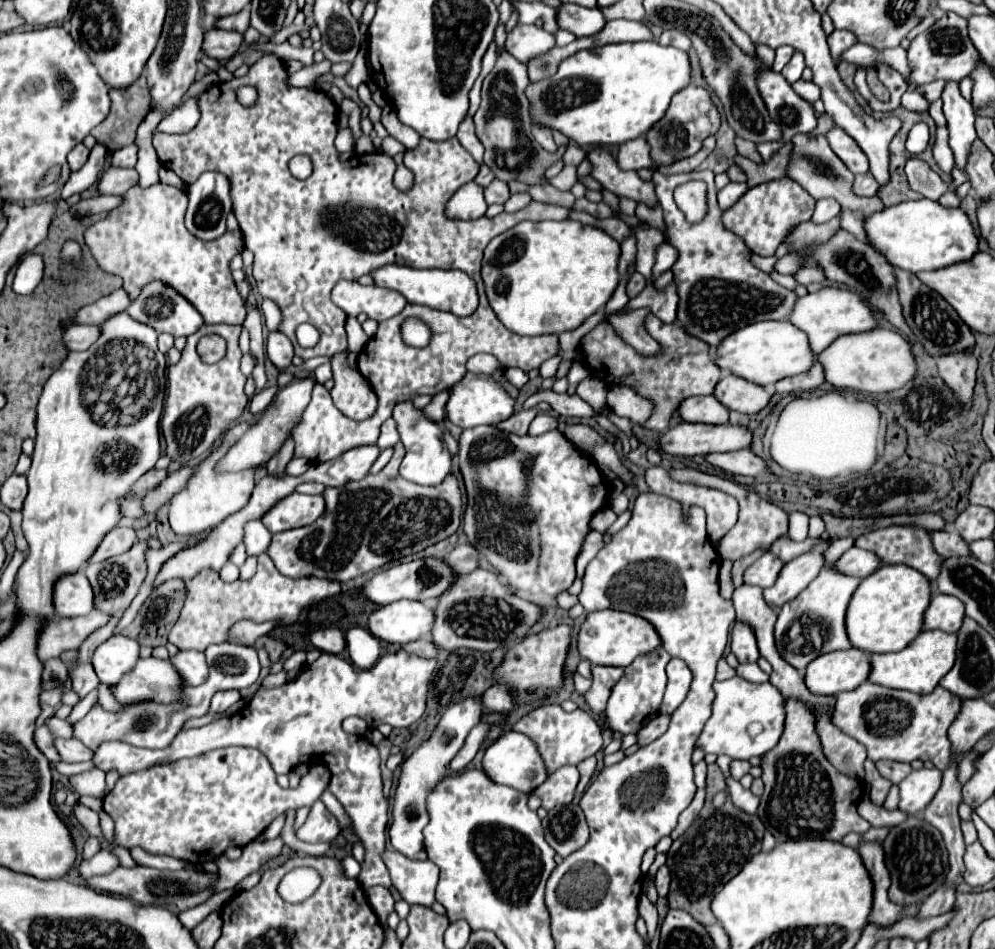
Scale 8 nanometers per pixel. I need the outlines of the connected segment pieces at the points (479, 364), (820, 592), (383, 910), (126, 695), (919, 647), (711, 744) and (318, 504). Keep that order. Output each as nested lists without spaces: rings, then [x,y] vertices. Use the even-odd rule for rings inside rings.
[[[477,354],[467,362],[467,370],[479,374],[493,374],[497,370],[497,360],[491,354]]]
[[[823,566],[821,574],[797,598],[783,604],[773,634],[777,652],[785,662],[789,662],[799,672],[805,672],[807,664],[817,656],[851,648],[851,642],[845,634],[845,610],[859,582],[859,578],[843,576],[831,566]]]
[[[373,886],[365,894],[367,894],[367,900],[373,906],[377,918],[381,920],[381,924],[387,926],[387,922],[385,922],[387,920],[387,914],[393,912],[393,904],[395,904],[391,892],[387,888],[383,888],[383,886]]]
[[[143,658],[133,666],[121,682],[113,684],[109,690],[119,704],[155,700],[155,702],[173,702],[181,698],[183,680],[169,660]]]
[[[941,630],[921,632],[901,652],[871,654],[871,672],[869,672],[867,680],[873,684],[879,684],[879,686],[895,688],[895,690],[929,694],[939,684],[939,680],[953,668],[955,650],[957,650],[957,636],[955,634],[947,634]]]
[[[735,676],[723,682],[713,682],[713,692],[711,718],[707,720],[707,728],[699,734],[695,748],[701,748],[705,754],[727,754],[735,760],[749,760],[751,756],[763,756],[777,744],[785,722],[785,700],[777,688],[769,682],[753,684]]]
[[[289,494],[277,502],[265,516],[262,522],[272,533],[301,528],[315,522],[321,512],[325,510],[325,502],[321,496],[307,496],[307,494]]]

